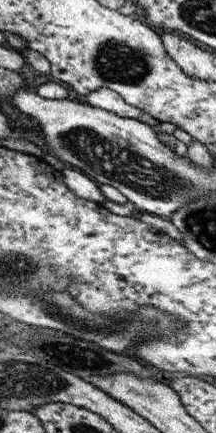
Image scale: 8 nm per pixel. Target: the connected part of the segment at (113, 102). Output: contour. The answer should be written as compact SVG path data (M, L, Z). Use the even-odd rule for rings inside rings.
M106 87L92 89L90 94L86 95L86 104L110 111L119 116L124 116L125 118L137 119L138 121L142 121L142 123L146 123L151 128L159 123L157 119L150 117L146 112L127 105L115 91L106 89Z

